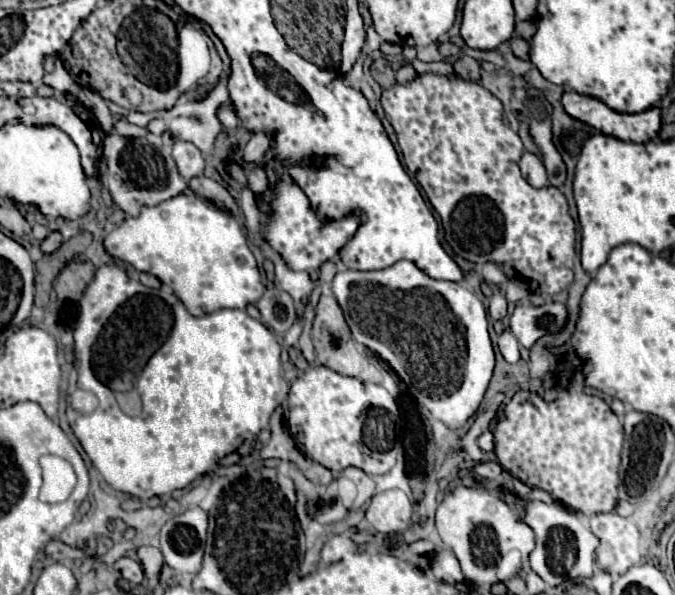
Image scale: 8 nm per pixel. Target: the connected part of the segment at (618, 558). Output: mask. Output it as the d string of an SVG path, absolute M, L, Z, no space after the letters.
M582 512L574 514L600 540L600 546L596 548L596 562L600 570L618 576L634 564L642 562L640 532L628 518L622 518L616 512L592 516Z

